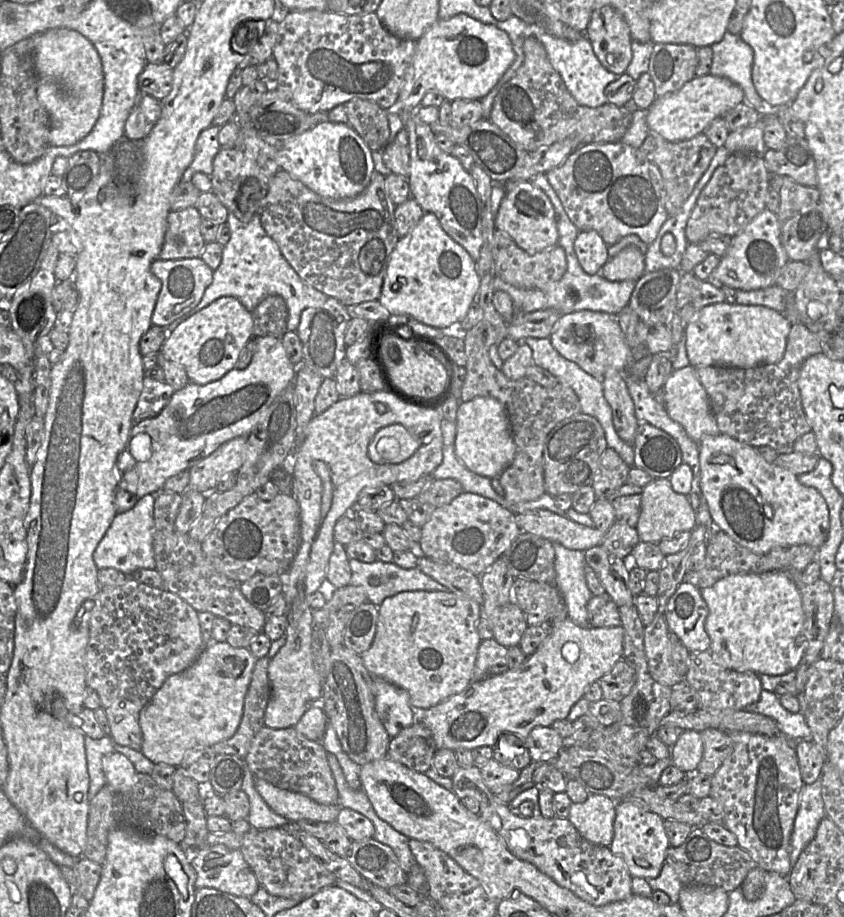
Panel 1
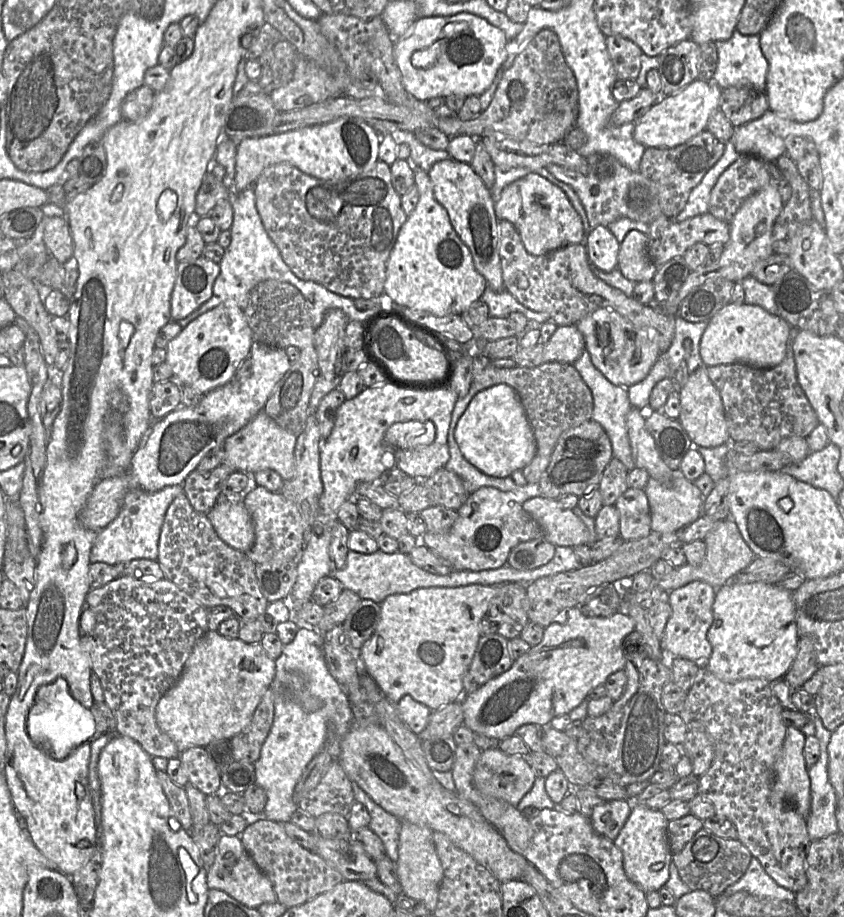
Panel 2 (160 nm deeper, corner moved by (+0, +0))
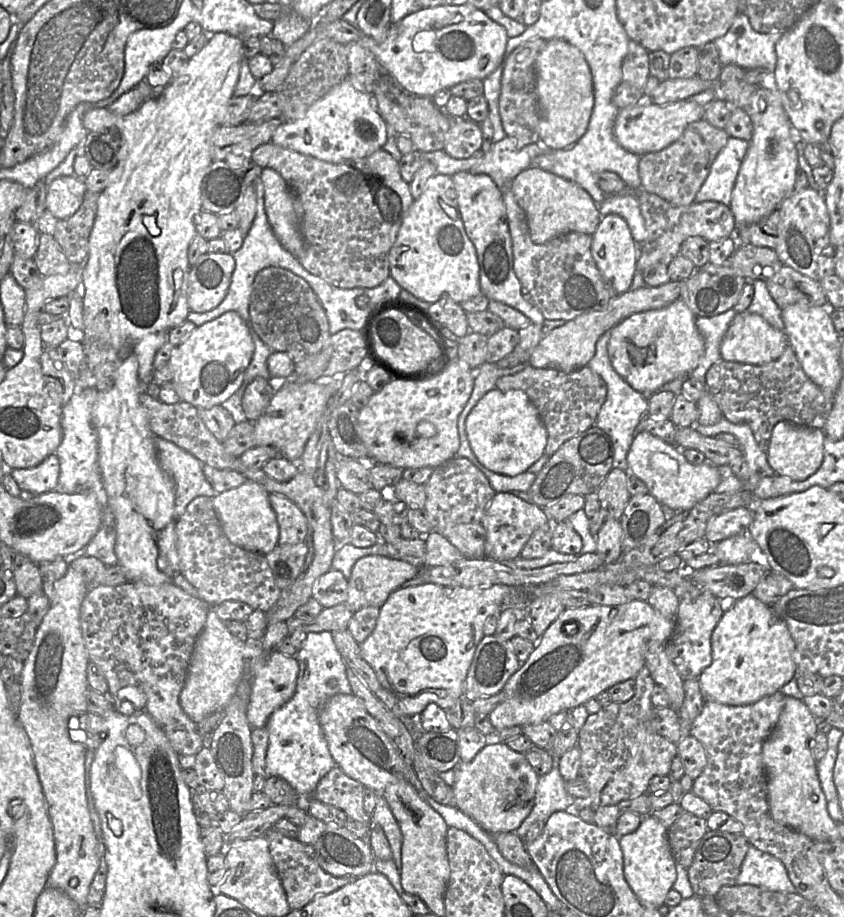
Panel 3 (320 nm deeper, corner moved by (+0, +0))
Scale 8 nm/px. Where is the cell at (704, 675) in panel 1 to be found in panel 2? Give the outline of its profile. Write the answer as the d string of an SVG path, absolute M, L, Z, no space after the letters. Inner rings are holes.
M703 664L688 691L680 716L688 730L705 732L714 744L713 763L708 771L699 777L699 794L714 805L716 815L730 820L735 825L737 839L760 861L767 874L778 885L797 893L807 884L806 857L812 841L804 817L787 803L771 803L775 763L781 753L787 730L782 720L784 708L773 693L772 686L773 683L766 679L724 682Z

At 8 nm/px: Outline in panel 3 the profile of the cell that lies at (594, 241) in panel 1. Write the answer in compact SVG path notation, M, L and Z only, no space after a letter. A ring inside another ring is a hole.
M602 216L596 231L592 234L591 253L601 275L615 294L620 295L631 289L638 260L638 244L621 216Z

